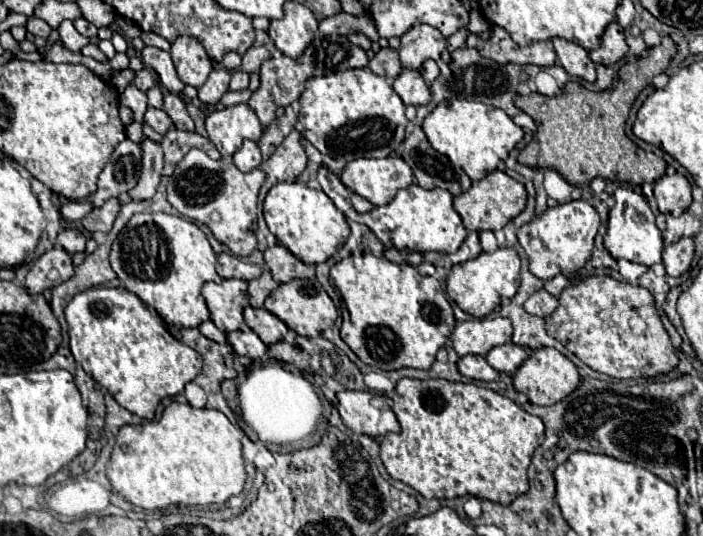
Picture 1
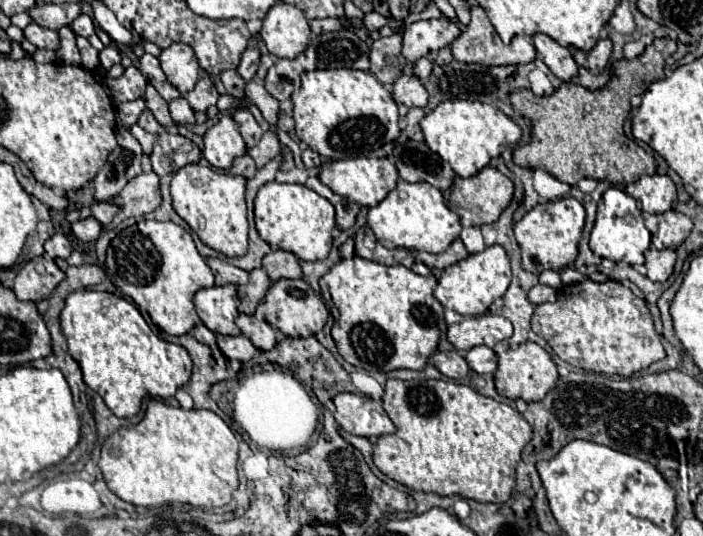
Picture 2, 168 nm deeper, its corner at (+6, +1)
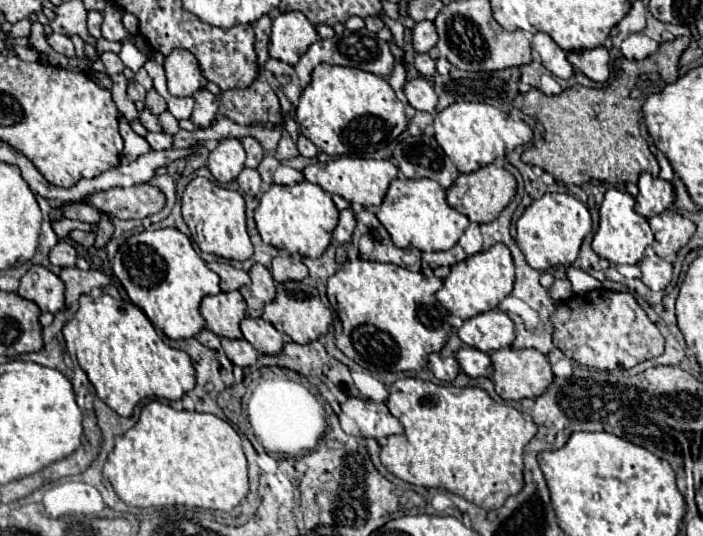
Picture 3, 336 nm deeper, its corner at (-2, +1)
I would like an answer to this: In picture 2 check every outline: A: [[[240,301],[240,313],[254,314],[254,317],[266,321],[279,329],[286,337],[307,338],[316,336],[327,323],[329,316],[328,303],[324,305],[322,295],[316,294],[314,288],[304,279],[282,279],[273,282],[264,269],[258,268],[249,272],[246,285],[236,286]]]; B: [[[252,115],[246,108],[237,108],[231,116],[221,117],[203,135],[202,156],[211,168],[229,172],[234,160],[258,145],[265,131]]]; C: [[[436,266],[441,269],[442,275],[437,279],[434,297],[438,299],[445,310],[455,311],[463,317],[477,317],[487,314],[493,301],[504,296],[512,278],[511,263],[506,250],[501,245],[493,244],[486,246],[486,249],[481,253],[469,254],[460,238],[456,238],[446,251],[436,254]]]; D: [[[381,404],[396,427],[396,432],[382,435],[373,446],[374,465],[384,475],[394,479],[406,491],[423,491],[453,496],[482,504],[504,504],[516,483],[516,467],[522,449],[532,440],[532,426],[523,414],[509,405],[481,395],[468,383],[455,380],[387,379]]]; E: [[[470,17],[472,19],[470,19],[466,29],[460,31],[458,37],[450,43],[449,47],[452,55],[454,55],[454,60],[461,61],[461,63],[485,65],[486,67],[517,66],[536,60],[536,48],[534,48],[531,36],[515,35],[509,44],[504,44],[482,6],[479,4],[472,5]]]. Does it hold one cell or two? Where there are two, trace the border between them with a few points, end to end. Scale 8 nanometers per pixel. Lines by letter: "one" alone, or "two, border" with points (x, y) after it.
A: two, border (273, 282), (257, 304), (254, 313)
B: two, border (232, 115), (239, 133), (246, 150)
C: two, border (469, 254), (455, 262), (441, 269)
D: one
E: one

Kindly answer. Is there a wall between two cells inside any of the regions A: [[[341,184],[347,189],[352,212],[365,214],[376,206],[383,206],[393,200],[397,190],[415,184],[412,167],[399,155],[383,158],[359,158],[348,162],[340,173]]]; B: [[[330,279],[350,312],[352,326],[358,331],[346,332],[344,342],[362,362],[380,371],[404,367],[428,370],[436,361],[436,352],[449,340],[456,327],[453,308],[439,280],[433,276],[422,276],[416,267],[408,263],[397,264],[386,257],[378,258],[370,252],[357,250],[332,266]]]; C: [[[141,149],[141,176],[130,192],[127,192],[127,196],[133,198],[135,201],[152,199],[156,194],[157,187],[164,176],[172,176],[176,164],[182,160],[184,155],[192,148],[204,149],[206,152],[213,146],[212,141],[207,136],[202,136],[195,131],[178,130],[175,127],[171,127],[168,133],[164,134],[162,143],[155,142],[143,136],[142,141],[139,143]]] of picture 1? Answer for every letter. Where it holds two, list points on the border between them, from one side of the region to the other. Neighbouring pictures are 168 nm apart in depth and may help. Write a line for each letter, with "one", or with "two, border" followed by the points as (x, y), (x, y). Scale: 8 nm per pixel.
A: two, border (347, 189), (352, 189), (375, 206)
B: one
C: two, border (161, 144), (163, 151), (162, 175)

